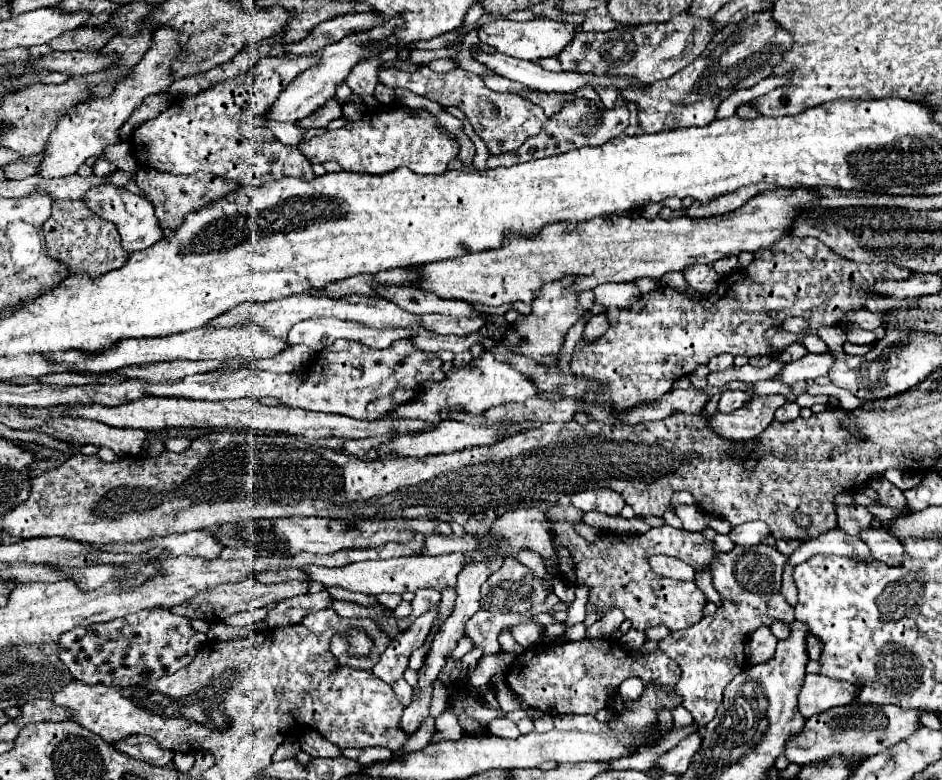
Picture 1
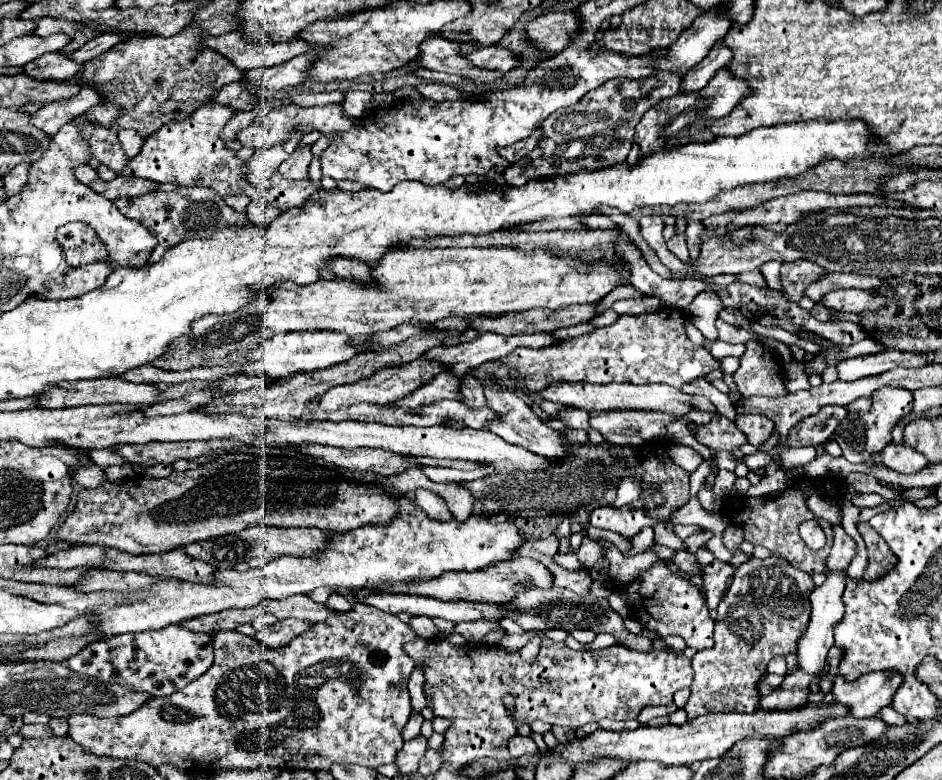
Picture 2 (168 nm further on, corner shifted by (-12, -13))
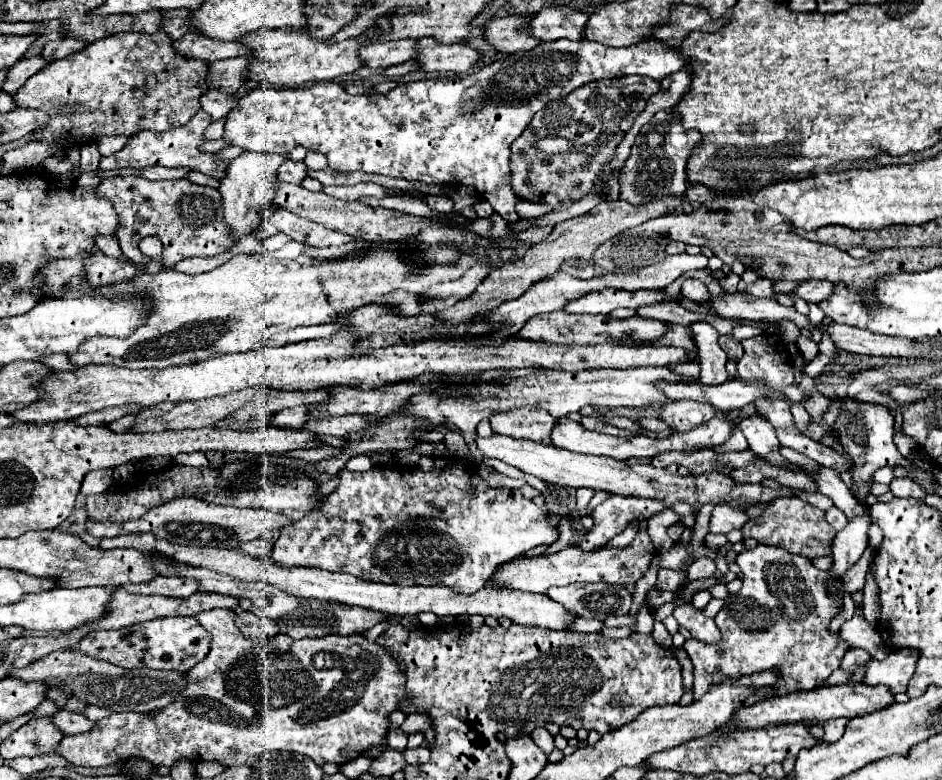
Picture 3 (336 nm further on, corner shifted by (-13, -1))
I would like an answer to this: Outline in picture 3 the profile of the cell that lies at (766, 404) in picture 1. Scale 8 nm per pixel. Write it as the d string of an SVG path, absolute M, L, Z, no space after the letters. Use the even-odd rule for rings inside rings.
M678 400L678 402L666 402L660 418L666 424L674 426L678 432L690 432L702 426L714 414L716 414L716 408L712 404L702 404L694 400Z

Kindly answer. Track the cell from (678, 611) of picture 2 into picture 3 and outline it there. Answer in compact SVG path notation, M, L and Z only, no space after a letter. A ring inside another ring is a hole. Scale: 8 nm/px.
M692 604L676 606L674 618L678 620L680 626L688 628L692 638L696 638L696 640L702 640L702 642L710 644L710 642L718 642L720 636L722 636L716 622L714 622L714 618L704 616L704 610L694 608Z

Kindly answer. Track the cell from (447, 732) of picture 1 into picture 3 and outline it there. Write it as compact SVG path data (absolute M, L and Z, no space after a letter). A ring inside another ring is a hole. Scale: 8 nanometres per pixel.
M420 746L420 748L412 748L412 750L406 750L406 762L408 764L422 764L426 762L428 758L428 746Z

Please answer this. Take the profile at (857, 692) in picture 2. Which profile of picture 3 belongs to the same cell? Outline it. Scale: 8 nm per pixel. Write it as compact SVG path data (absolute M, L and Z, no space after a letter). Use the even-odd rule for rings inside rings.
M896 650L890 652L886 660L868 660L862 682L864 684L884 684L892 694L900 694L906 690L910 676L914 674L914 664L918 660L918 652L914 650Z

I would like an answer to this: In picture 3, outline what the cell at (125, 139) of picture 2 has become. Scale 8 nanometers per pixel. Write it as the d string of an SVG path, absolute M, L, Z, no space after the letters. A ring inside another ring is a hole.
M118 134L118 136L102 136L98 140L98 148L100 148L100 154L102 156L110 156L110 154L116 154L120 152L128 142L128 136L124 134Z

